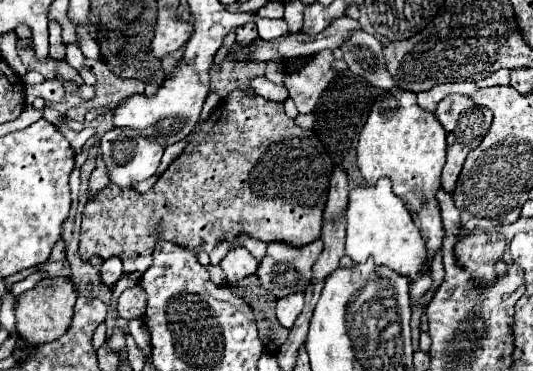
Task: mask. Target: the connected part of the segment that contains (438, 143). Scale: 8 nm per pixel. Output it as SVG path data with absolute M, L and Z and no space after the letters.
M397 90L397 92L385 92L373 106L361 134L359 134L359 144L357 144L357 166L365 178L367 184L377 184L379 178L389 178L393 184L393 192L403 200L405 208L409 210L415 226L421 230L421 236L425 236L429 254L433 256L443 242L445 230L441 222L441 210L437 202L437 190L441 188L441 170L445 166L445 130L435 118L435 114L425 112L417 104L417 96L413 92Z

